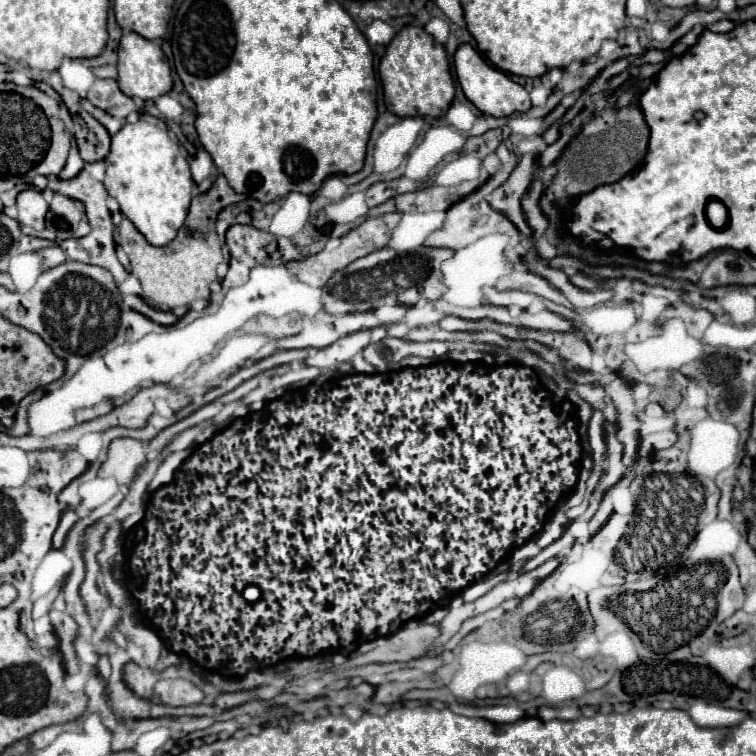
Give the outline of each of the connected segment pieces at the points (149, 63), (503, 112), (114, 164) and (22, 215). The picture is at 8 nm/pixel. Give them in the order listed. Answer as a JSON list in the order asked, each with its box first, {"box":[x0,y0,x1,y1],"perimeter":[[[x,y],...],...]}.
[{"box":[119,33,173,101],"perimeter":[[[125,33],[119,43],[119,89],[129,95],[129,97],[141,97],[143,101],[153,101],[165,93],[171,91],[173,87],[173,77],[171,77],[171,67],[169,61],[165,59],[165,53],[161,51],[159,45],[153,41],[137,35],[137,33]]]},{"box":[453,45,531,117],"perimeter":[[[461,45],[453,57],[453,63],[455,63],[455,73],[465,97],[481,113],[487,113],[493,117],[507,117],[513,113],[525,113],[531,107],[529,93],[519,83],[511,81],[503,71],[487,65],[485,59],[471,45]]]},{"box":[105,114,193,245],"perimeter":[[[141,114],[135,123],[125,123],[123,129],[111,139],[111,151],[105,157],[107,163],[105,189],[111,197],[117,199],[121,213],[139,229],[139,233],[151,245],[167,245],[171,239],[175,239],[177,229],[185,223],[193,189],[188,157],[185,148],[166,123],[148,114]]]},{"box":[17,189,49,231],"perimeter":[[[33,189],[21,191],[17,195],[17,209],[19,209],[17,221],[21,225],[29,225],[37,231],[43,229],[45,213],[47,213],[49,207],[47,207],[47,201],[43,199],[43,195],[39,191],[33,191]]]}]

